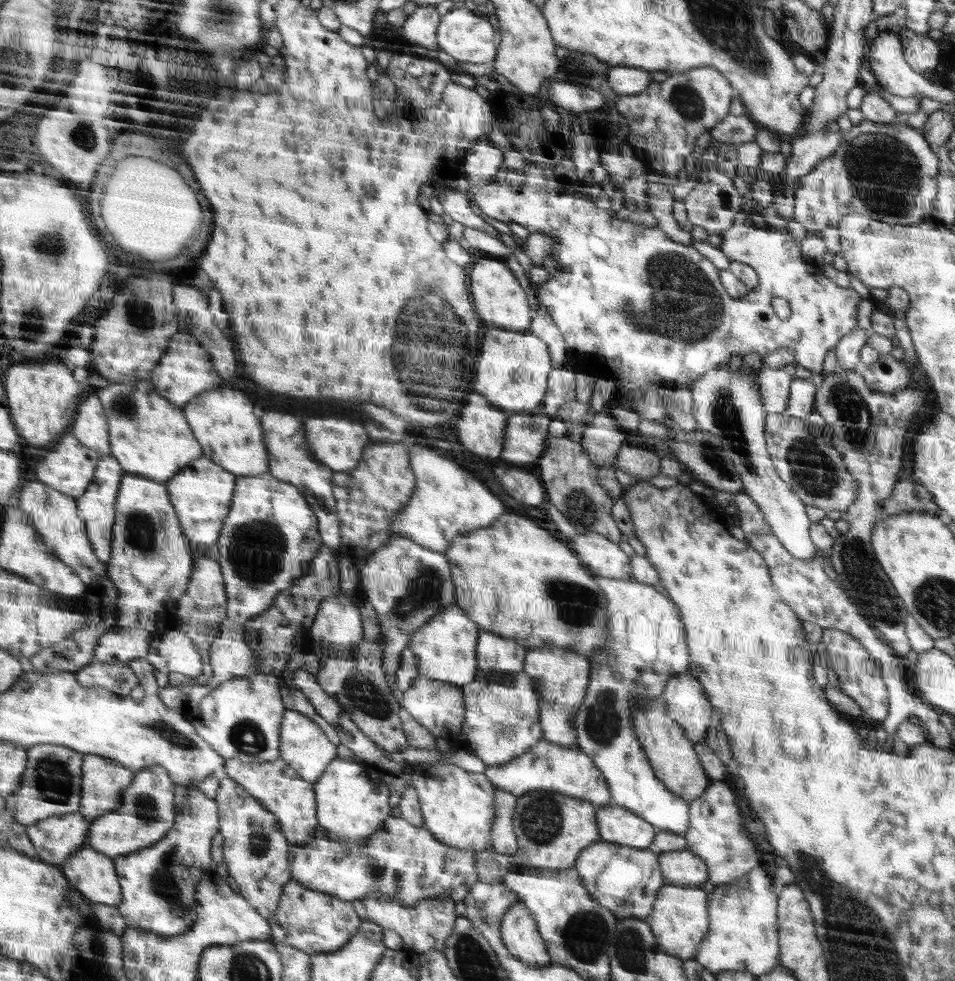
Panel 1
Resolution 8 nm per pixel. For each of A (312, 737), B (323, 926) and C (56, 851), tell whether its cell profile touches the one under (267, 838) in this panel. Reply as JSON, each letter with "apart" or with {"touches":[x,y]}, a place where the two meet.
{"A":"apart","B":{"touches":[280,899]},"C":"apart"}

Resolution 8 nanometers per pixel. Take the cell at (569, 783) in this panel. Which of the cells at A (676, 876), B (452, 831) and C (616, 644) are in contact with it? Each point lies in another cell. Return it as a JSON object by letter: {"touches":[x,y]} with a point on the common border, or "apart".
{"A":"apart","B":{"touches":[489,780]},"C":{"touches":[599,770]}}

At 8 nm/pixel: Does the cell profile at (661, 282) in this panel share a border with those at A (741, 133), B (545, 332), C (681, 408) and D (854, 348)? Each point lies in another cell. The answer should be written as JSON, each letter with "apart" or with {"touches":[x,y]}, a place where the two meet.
{"A":"apart","B":{"touches":[554,321]},"C":{"touches":[674,387]},"D":{"touches":[844,334]}}

